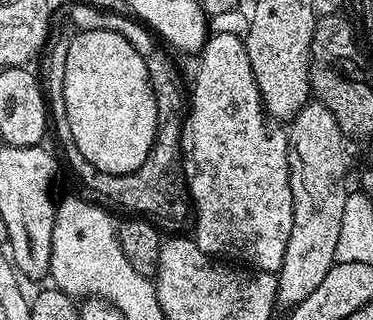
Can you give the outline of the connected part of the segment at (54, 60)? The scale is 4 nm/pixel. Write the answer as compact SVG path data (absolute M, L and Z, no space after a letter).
M130 18L127 23L127 35L131 35L129 45L133 45L133 49L143 47L141 57L145 61L145 69L149 69L149 85L153 89L153 97L157 101L157 133L149 157L145 157L145 161L140 167L124 175L105 173L101 169L89 165L89 161L85 161L85 157L81 157L81 149L77 149L77 145L73 141L73 133L69 133L69 117L65 109L65 57L68 45L66 38L56 41L51 49L51 56L47 59L45 94L49 123L54 134L55 131L59 134L59 143L63 146L63 155L67 158L68 165L79 174L80 181L89 190L96 191L100 195L100 197L98 196L100 200L108 199L108 201L103 201L124 207L132 216L142 217L148 221L158 221L160 224L183 223L186 219L188 222L193 215L193 204L191 193L187 189L187 178L183 172L183 150L181 149L181 133L185 118L185 87L183 91L179 71L175 68L174 61L166 55L168 52L160 46L156 36L140 20Z

